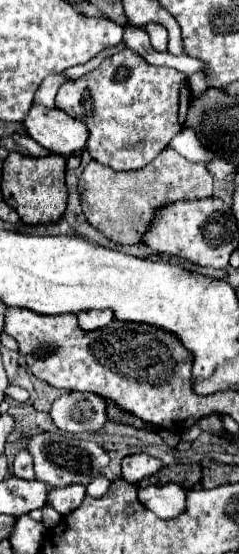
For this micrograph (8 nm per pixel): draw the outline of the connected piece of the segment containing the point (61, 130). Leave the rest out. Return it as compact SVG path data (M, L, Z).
M32 105L24 119L28 135L44 149L56 155L72 155L86 149L88 129L82 121L66 115L62 109Z

